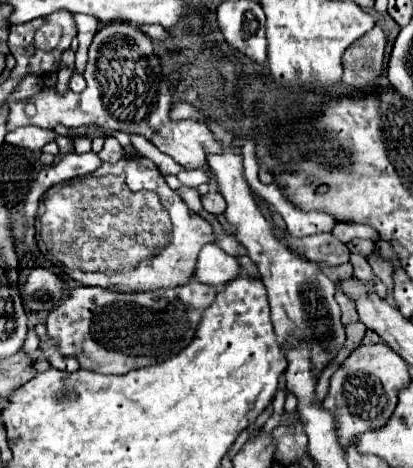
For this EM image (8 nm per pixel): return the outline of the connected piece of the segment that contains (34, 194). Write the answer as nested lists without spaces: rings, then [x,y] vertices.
[[[88,152],[88,154],[64,154],[60,156],[60,160],[52,166],[46,166],[36,182],[32,184],[30,192],[28,192],[28,198],[26,198],[26,204],[24,204],[24,212],[26,212],[26,234],[24,234],[24,246],[32,252],[32,248],[36,246],[36,240],[34,240],[34,216],[36,216],[36,210],[38,210],[38,200],[40,196],[60,184],[60,182],[68,182],[72,178],[84,178],[88,174],[92,174],[98,166],[102,164],[102,160],[94,154],[94,152]]]

